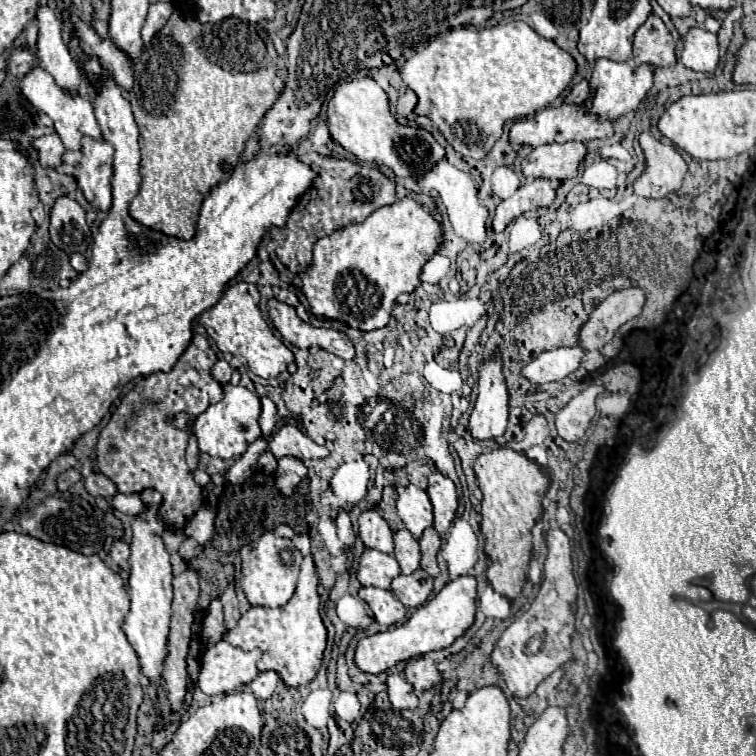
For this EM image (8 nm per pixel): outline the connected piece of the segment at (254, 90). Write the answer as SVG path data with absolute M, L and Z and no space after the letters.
M175 10L165 26L143 50L135 66L135 86L131 90L131 108L139 126L141 146L141 188L129 206L129 214L143 226L167 236L191 240L195 234L201 202L211 186L227 180L241 158L245 142L255 132L263 114L273 106L277 92L273 88L277 52L269 34L251 22L227 18L217 24L201 24Z

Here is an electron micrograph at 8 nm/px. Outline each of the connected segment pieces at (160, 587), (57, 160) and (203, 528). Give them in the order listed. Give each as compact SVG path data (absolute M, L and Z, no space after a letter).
M151 506L145 514L135 516L131 556L129 556L131 608L123 622L123 632L139 656L143 674L157 688L161 686L159 680L163 672L163 660L167 656L167 634L169 634L169 616L171 616L171 600L173 600L173 592L171 592L173 574L171 574L169 554L159 536L163 530L165 530L165 524L159 516L159 506Z
M49 134L49 136L41 136L35 142L35 148L39 152L39 160L41 166L51 166L57 168L61 164L61 158L65 154L65 146L61 142L61 138L57 134Z
M205 504L187 522L183 534L195 538L201 546L207 546L207 542L211 542L211 538L213 538L213 520L215 520L215 508L211 504Z

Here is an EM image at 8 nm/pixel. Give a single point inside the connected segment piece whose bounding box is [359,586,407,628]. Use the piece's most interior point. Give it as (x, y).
(388, 611)

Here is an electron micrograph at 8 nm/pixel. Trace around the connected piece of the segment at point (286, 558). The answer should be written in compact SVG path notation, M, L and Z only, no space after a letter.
M273 532L263 534L255 546L251 548L249 556L243 560L241 568L241 588L251 602L251 606L283 606L295 592L299 566L301 566L301 552L293 546L291 540L279 538Z

